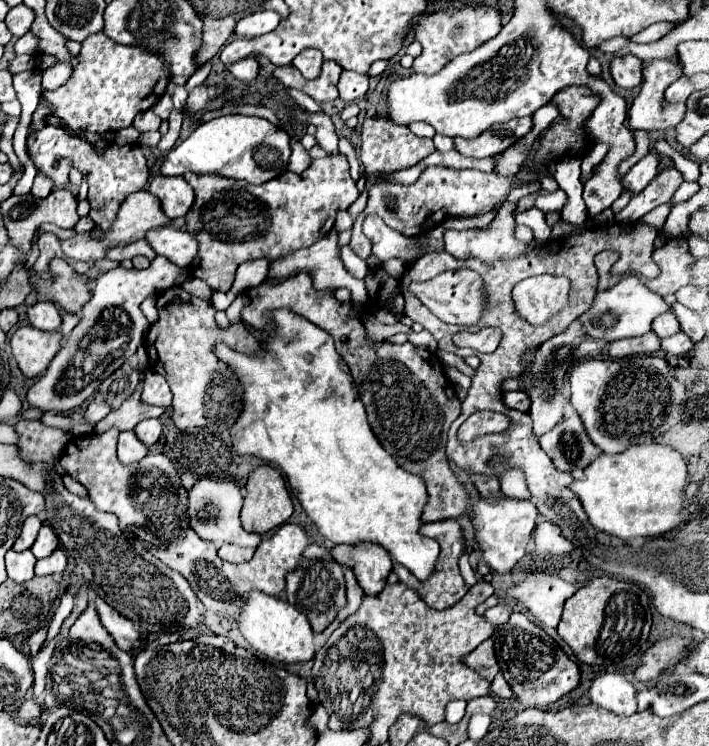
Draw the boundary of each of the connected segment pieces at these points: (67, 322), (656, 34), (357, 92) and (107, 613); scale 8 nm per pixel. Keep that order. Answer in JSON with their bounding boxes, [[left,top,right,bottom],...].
[[61,311,79,339],[630,22,674,44],[339,71,367,101],[95,597,139,653]]

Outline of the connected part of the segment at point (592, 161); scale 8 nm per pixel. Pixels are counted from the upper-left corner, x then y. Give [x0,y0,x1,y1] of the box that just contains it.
[581,143,607,177]

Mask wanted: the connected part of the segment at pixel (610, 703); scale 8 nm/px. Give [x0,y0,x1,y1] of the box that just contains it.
[589,673,637,715]

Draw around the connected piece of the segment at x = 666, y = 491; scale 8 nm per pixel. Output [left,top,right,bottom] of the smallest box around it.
[571,445,687,541]

